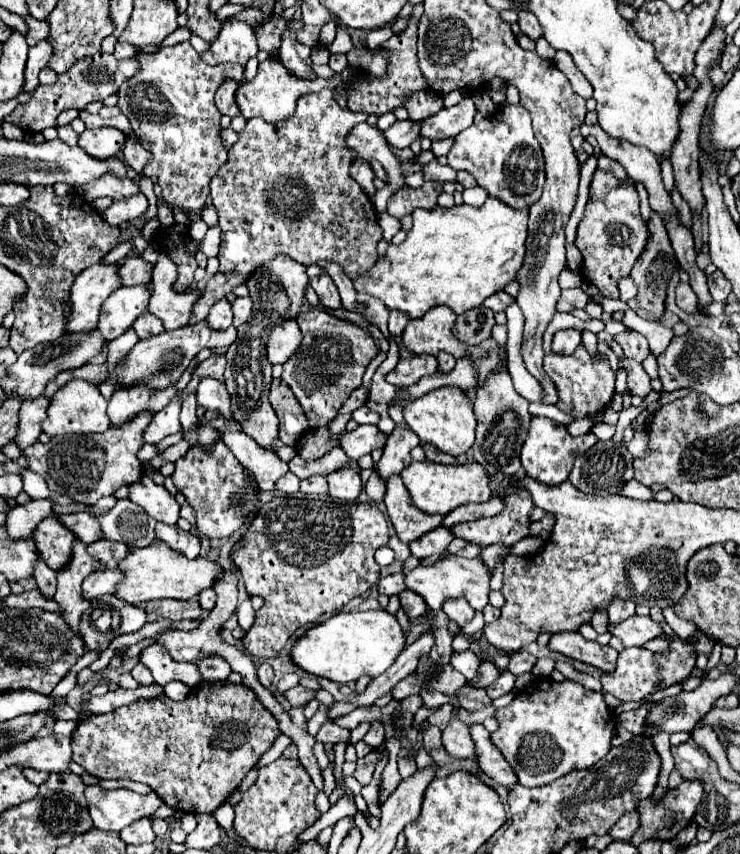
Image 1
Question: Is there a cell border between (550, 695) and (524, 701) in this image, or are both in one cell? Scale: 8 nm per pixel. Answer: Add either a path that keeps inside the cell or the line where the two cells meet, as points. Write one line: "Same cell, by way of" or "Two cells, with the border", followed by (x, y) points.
Same cell, by way of (537, 702)

